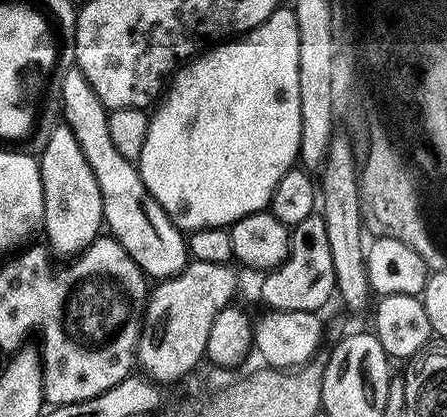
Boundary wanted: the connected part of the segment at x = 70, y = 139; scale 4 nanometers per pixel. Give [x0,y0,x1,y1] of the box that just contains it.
[39,127,104,259]

